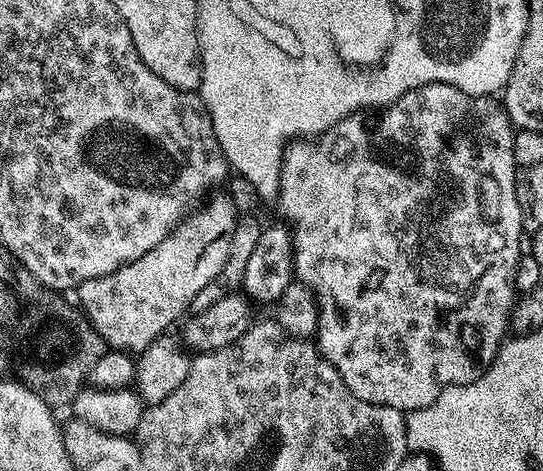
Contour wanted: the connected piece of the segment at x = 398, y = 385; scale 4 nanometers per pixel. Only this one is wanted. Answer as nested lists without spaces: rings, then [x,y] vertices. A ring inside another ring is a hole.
[[[424,84],[403,94],[394,104],[380,109],[379,114],[369,110],[354,112],[316,142],[294,143],[285,153],[281,164],[279,205],[285,211],[284,219],[293,220],[296,279],[317,295],[319,326],[315,343],[325,360],[335,366],[347,390],[351,390],[355,398],[363,398],[363,402],[385,404],[406,414],[431,406],[431,402],[435,402],[435,398],[439,398],[442,390],[450,384],[470,384],[472,380],[478,380],[507,339],[515,307],[515,270],[522,258],[519,238],[523,229],[519,198],[515,194],[519,171],[513,153],[515,129],[504,107],[495,101],[487,96],[463,94],[463,90],[450,84]],[[436,188],[445,195],[441,200],[445,209],[438,216]]]

